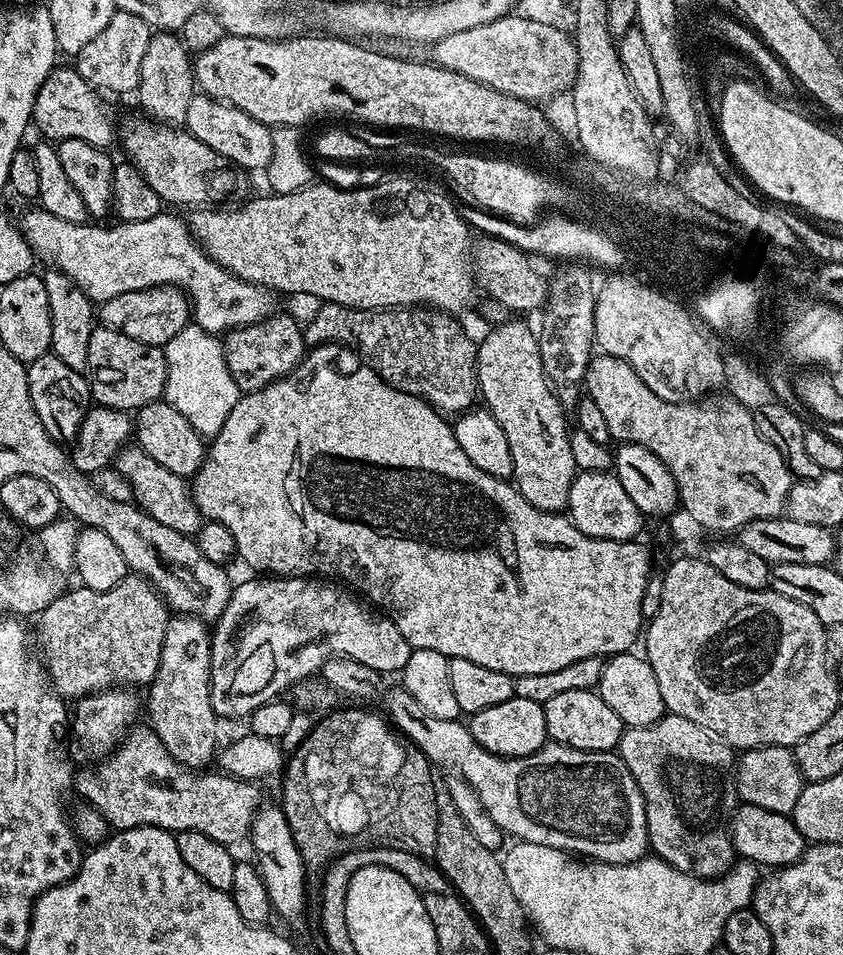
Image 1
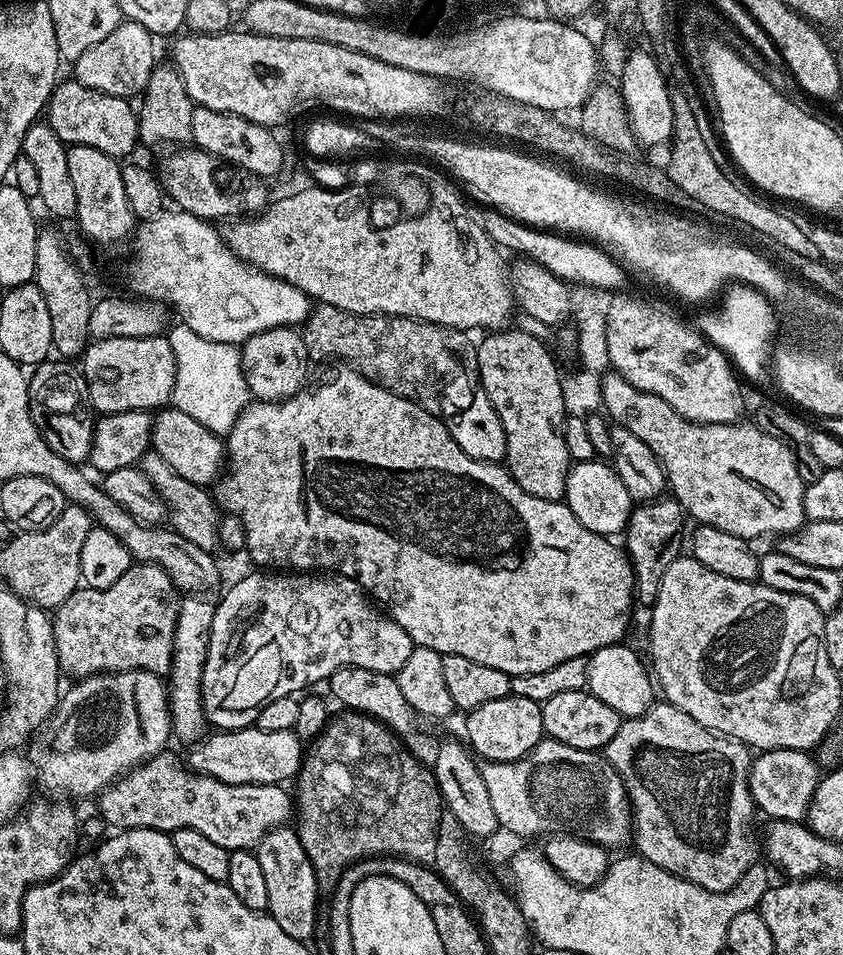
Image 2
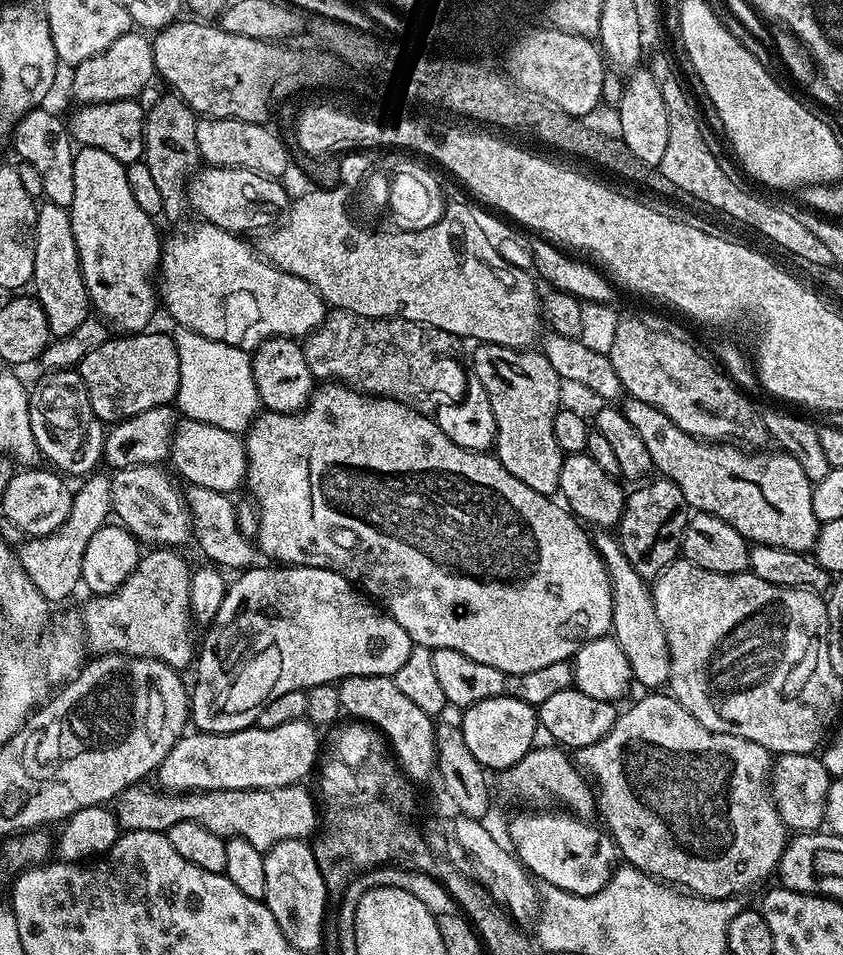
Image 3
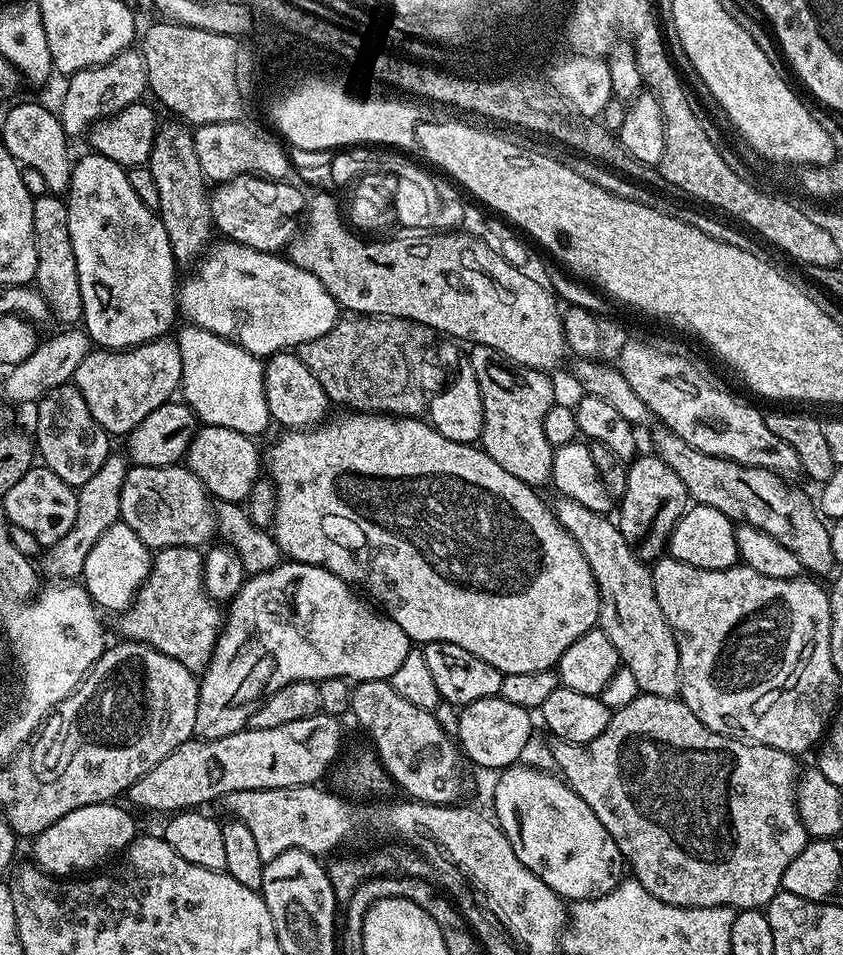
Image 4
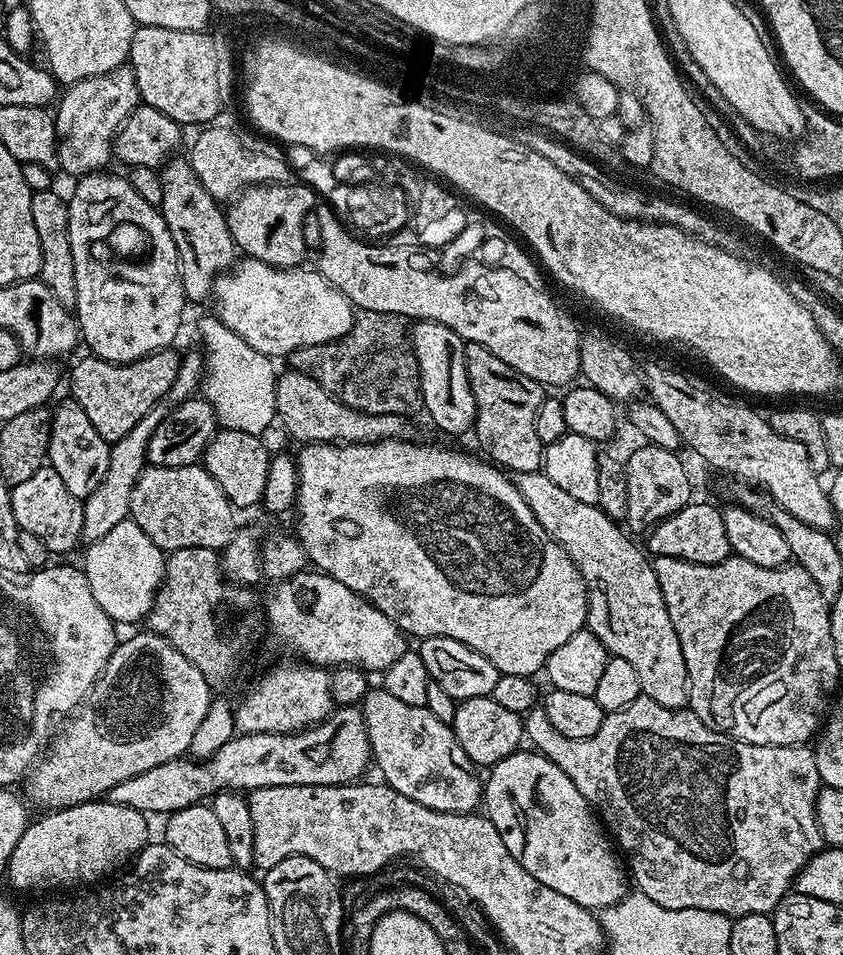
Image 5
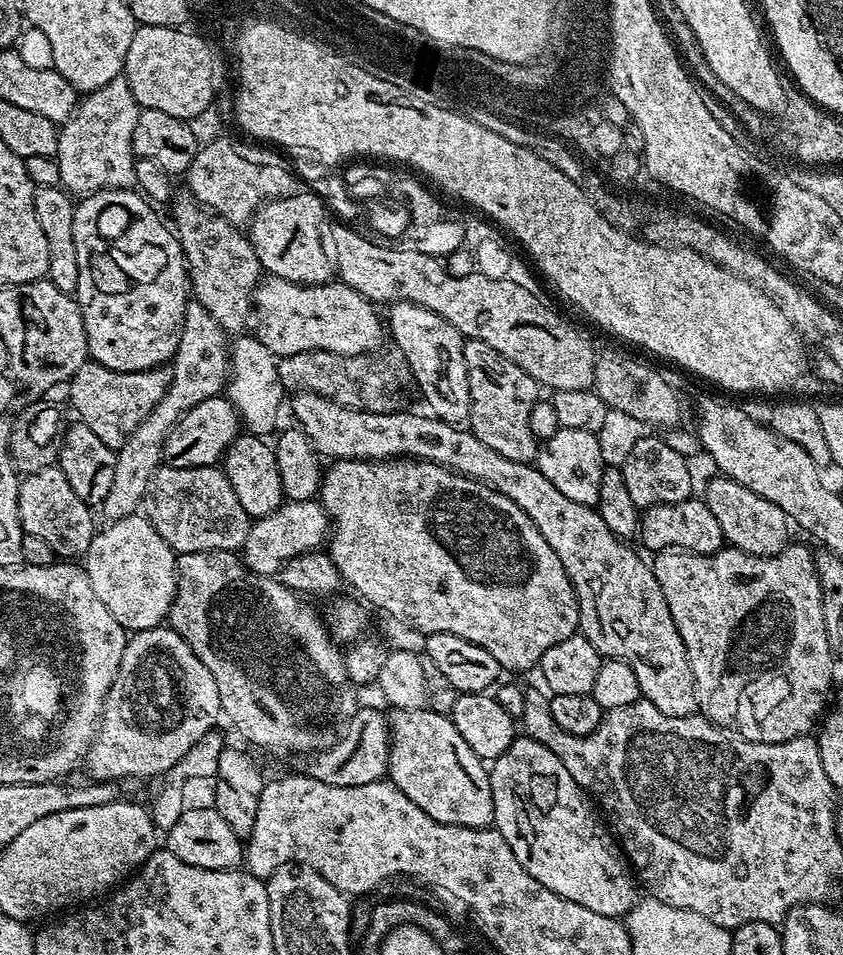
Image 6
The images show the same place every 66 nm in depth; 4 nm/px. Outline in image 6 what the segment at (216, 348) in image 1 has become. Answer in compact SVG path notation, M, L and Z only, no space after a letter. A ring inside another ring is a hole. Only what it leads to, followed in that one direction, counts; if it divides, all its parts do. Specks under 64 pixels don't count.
M237 335L230 344L230 379L226 385L226 395L236 407L243 427L254 436L268 438L277 431L280 403L284 400L286 389L278 378L277 356L255 335L244 335Z

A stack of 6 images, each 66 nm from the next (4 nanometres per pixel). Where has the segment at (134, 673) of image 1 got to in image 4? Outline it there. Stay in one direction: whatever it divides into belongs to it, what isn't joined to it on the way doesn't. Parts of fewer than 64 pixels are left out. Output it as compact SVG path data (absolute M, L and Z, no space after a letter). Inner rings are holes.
M170 546L159 549L152 557L152 569L144 585L132 600L125 612L119 613L121 637L124 640L136 640L140 644L149 644L154 650L182 662L186 670L203 673L207 660L212 656L216 638L224 627L225 613L217 601L211 600L204 589L204 552L199 547Z

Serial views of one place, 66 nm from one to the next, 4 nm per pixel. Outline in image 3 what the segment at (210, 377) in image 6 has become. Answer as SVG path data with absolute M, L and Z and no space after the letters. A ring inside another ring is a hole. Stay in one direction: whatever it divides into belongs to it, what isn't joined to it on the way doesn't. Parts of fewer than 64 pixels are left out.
M92 474L83 481L84 484L79 489L75 489L70 514L66 514L66 522L58 526L45 536L33 536L25 539L19 545L18 555L22 562L22 570L42 590L42 594L49 602L64 600L77 587L81 587L82 581L82 554L86 554L86 546L98 530L109 523L112 512L112 481L107 475Z

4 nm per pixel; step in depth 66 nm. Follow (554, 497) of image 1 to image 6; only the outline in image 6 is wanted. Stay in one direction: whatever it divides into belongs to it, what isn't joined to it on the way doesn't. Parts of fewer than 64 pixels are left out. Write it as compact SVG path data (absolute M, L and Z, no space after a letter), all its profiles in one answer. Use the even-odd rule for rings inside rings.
M481 340L464 341L466 374L470 382L470 431L490 450L510 458L510 462L531 464L535 461L538 441L530 430L530 410L534 410L536 401L541 399L542 388L526 370L514 366L510 358L498 354L486 342Z

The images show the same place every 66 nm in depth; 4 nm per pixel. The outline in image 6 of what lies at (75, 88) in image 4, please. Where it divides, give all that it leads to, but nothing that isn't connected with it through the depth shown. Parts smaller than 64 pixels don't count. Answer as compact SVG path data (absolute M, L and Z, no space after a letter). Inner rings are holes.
M122 74L106 82L106 86L98 86L93 92L87 93L77 103L71 118L64 121L59 129L55 155L60 184L69 193L83 198L89 192L107 188L136 188L138 157L132 152L132 135L134 126L138 126L141 111L128 79Z

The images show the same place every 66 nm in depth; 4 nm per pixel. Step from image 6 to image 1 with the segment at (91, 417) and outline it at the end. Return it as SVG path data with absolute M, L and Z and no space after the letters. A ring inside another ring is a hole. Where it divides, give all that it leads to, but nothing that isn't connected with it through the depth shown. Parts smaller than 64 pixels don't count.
M93 327L86 375L87 387L92 392L93 401L99 407L132 412L148 403L159 401L164 394L167 369L163 347L135 341L114 328Z

